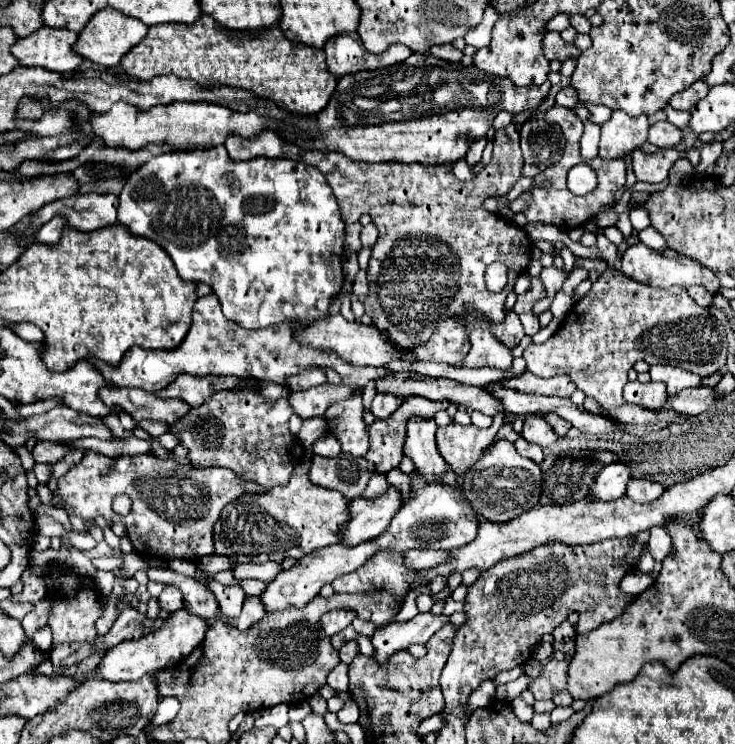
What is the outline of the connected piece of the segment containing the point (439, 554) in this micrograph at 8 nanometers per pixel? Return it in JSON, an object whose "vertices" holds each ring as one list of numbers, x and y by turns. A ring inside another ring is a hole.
{"vertices":[[410,549,404,553,406,565,414,567,414,569,432,569,434,565,438,565,438,561,442,561,442,557,446,557,446,553,450,553,448,549]]}

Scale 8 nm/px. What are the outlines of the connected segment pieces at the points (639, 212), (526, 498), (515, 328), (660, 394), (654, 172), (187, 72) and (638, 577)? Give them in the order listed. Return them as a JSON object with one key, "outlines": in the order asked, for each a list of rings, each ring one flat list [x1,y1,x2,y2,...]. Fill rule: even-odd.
{"outlines":[[[632,209,630,211,630,221,632,221,632,227,636,231,642,231,644,227,650,225,650,219,648,219,648,213,644,209]],[[506,439,492,443,482,459,478,459,476,465,462,475,462,489,466,499,474,505,474,511,488,521,510,521,526,509,534,507,540,499,540,487,540,467,534,461,518,455,514,443]],[[506,313,506,321,502,325,492,325,492,333,502,343,506,343,508,349,514,349,520,343,520,339,524,337,524,329,522,329,522,323,518,321,516,313]],[[628,381,624,387,624,399,646,409,662,409,666,405,666,395,666,385,656,381]],[[640,149,632,151,632,165,638,181,660,183,668,177,668,171,676,159,684,157,684,151,678,149,660,149,654,155,646,155]],[[206,15,192,25,166,23,150,27,148,35,120,63,130,77,140,81,174,73,176,77,196,81,204,89,228,85,250,91,254,97,272,101,280,109,298,115,320,113,338,83,326,67,322,49,286,39,278,25,258,31,230,31]],[[632,571,632,573,628,573,628,577,624,577,620,581,622,593,630,593,630,595,640,595,650,585,652,585,652,579,648,577,648,574,640,573,640,571]]]}

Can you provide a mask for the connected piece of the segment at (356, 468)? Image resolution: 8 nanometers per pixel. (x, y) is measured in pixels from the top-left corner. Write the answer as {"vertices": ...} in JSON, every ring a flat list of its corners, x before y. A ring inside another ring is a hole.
{"vertices":[[316,455,310,467,310,481,318,487,334,489,342,493,346,499,360,497,368,485,368,479,374,475,374,465,364,457,350,457,350,455,336,455,332,459]]}

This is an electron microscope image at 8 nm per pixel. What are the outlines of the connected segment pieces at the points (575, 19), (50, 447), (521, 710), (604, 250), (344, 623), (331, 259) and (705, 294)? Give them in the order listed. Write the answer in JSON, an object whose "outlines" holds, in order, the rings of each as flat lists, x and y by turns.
{"outlines":[[[572,13,570,15,570,25,578,31,578,33,588,33,590,31,590,21,586,15,580,15,580,13]],[[38,441,32,451,32,459,34,459,34,463,56,463,58,459,62,459,66,455,66,451,68,449,62,443]],[[516,697,516,699,512,701,512,707,514,707,514,713,516,713,516,717,518,717,520,721,526,721,526,723,532,721,534,709,532,709,530,705,526,705,524,701,520,701,520,697]],[[598,233,597,246,602,258,606,260,608,267,612,270,616,270,616,266,619,266,617,247,612,244,602,233]],[[340,609,340,611,328,611,324,617,322,617,322,629,324,633,330,637,334,633,340,633,344,627,348,627,352,621,354,621,356,613,354,611,346,611,346,609]],[[224,145,212,147,212,149,192,149,192,151,172,151,158,157,152,157,148,163,144,163,140,169,128,175,124,189,120,193,120,205,118,205,118,223,122,223,132,235,146,237,154,243,158,243,174,261,178,275,186,281,206,283,212,287,216,297,220,299,222,311,230,321,236,321,238,325,246,329,260,329,278,325,282,321,314,321,328,315,328,307,334,295,340,293,344,277,342,277,342,265,340,255,344,249,344,221,340,217,336,197,324,179,324,175,302,161,294,159,270,159,270,157,254,157,250,161,232,161,226,153]],[[702,285,690,287,690,289,688,289,688,295,690,295,700,307,710,307,712,297,714,297,714,293,710,293,708,289,702,289]]]}

